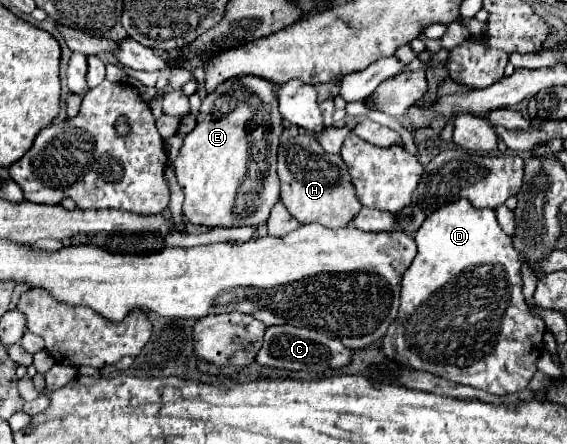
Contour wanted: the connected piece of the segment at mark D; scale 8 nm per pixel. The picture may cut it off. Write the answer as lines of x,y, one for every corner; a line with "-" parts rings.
459,199
427,217
415,233
415,243
419,253
403,273
399,313
381,339
381,353
411,369
417,367
419,371
493,395
509,395
525,389
537,373
537,359
545,351
545,323
533,317
525,303
521,261
517,251
513,251
511,237
499,227
495,211
475,211
473,205

